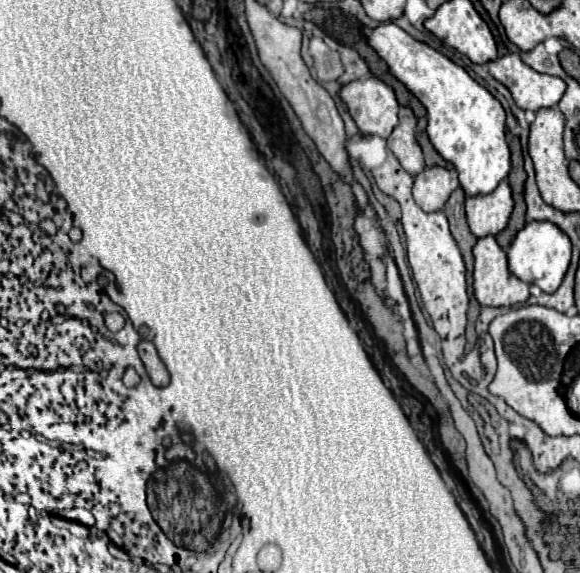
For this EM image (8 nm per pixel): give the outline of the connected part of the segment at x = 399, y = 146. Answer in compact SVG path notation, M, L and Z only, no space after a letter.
M401 107L399 111L399 125L393 129L393 133L387 139L387 147L393 151L393 155L399 159L401 167L411 173L417 175L423 171L425 161L421 155L421 147L415 139L415 125L417 119L411 113L409 107Z

